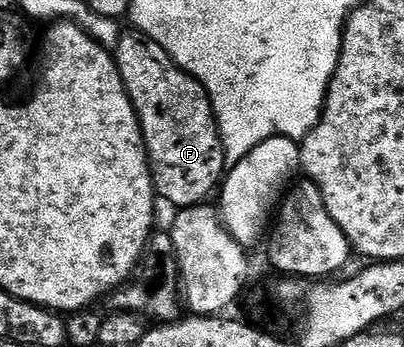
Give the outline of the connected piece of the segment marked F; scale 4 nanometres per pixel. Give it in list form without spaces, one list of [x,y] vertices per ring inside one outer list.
[[[124,36],[114,50],[114,57],[140,117],[140,131],[144,133],[159,197],[173,202],[176,208],[199,206],[225,177],[224,144],[220,141],[212,101],[203,86],[183,70],[174,68],[173,63],[156,50],[147,50],[144,46],[136,50],[135,40]]]

